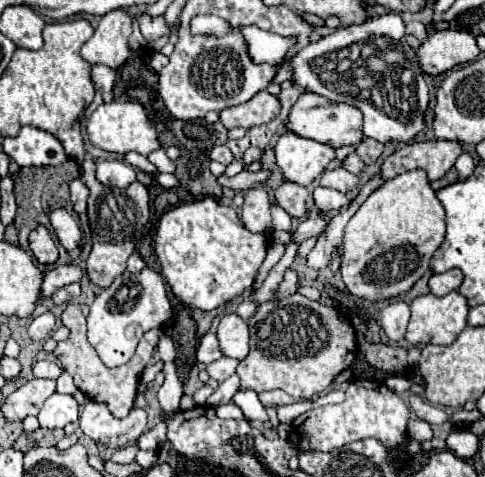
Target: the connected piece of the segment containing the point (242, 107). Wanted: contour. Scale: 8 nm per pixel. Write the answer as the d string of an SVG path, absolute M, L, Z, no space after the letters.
M262 90L254 98L250 98L248 102L222 110L220 122L226 128L236 128L236 126L252 128L252 126L260 126L260 124L270 122L272 118L278 116L278 112L280 112L278 98L268 94L266 90Z

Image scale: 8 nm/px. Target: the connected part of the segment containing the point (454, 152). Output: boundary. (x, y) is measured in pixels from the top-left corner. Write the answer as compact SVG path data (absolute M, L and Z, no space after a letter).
M426 140L416 144L406 144L404 148L390 154L382 166L380 176L384 180L392 180L394 176L422 168L428 174L428 180L442 178L456 162L456 158L462 154L462 148L458 142L452 140Z

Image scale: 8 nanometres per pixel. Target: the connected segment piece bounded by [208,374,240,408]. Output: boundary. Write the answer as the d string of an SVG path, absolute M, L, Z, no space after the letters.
M234 374L230 376L228 380L224 380L222 384L218 384L218 388L214 390L214 394L208 398L208 406L222 406L222 404L228 404L232 400L232 396L236 394L240 386L240 378Z

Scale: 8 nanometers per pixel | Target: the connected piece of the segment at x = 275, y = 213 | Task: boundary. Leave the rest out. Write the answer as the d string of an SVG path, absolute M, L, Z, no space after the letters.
M272 204L270 214L272 214L272 220L276 222L278 232L288 232L290 230L290 216L278 204Z

